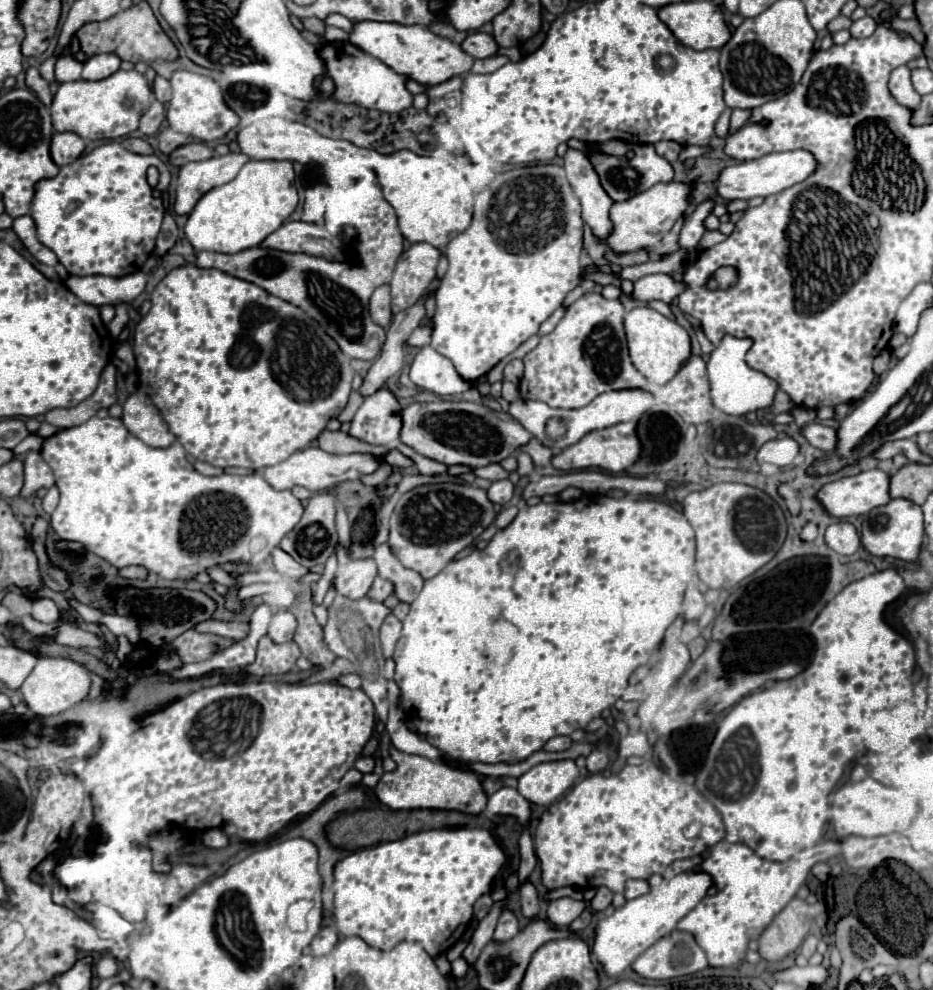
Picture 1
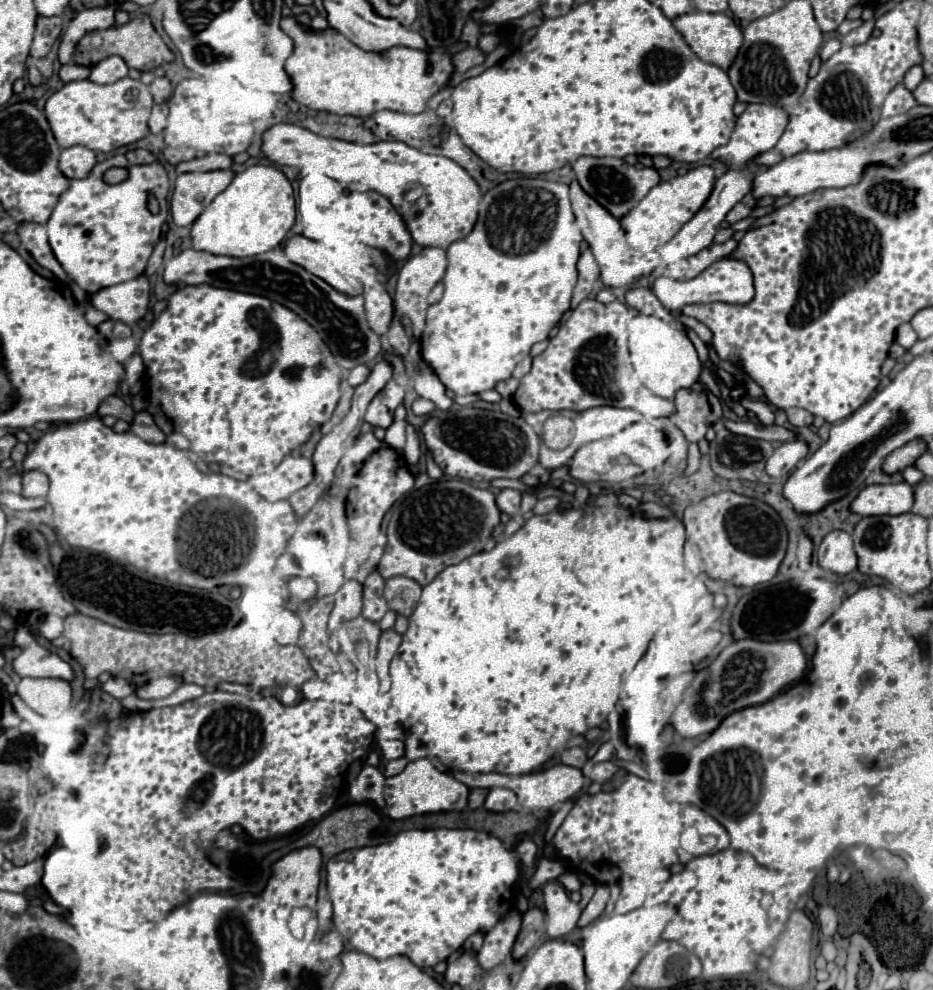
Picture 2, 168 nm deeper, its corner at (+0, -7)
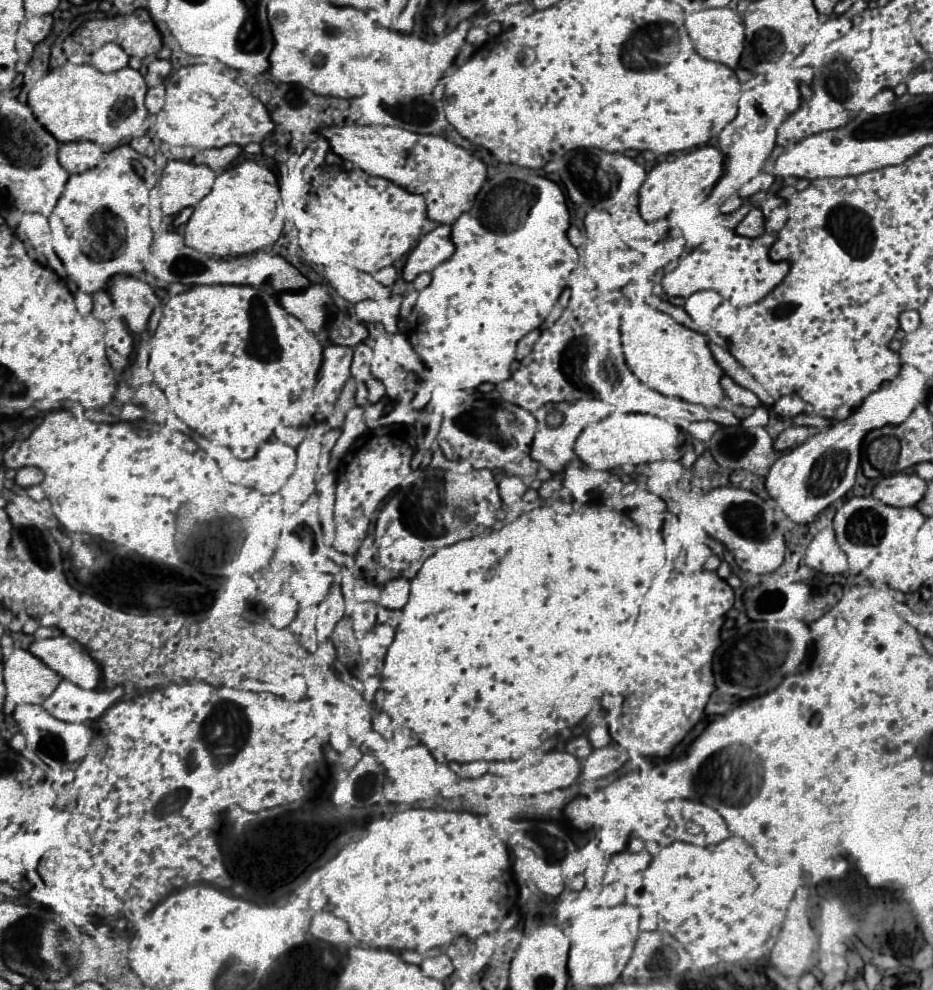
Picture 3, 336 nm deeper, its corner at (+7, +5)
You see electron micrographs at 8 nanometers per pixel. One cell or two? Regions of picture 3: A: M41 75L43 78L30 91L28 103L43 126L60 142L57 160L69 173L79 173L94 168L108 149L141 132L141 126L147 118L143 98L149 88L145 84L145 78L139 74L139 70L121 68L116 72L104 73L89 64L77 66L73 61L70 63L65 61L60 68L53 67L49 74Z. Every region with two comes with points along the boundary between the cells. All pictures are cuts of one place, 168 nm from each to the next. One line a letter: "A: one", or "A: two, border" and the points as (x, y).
A: two, border (60, 143), (73, 139), (89, 139), (107, 149)

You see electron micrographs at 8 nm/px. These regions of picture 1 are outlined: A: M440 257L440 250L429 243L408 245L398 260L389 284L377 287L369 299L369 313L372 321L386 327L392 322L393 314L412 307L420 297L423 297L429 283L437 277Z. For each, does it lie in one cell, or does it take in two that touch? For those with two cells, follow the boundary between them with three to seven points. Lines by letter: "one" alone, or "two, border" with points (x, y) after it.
A: two, border (389, 284), (390, 308), (393, 313)

